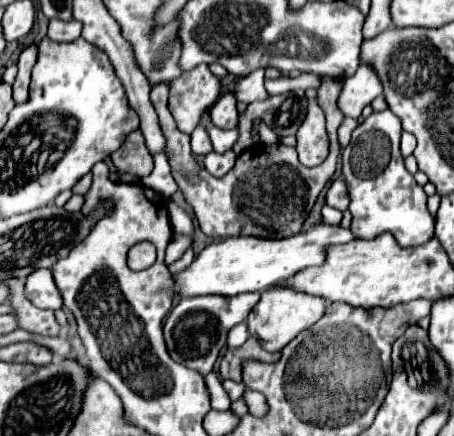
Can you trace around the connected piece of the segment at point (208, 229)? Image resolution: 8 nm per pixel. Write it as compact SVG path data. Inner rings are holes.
M324 77L322 87L316 91L316 101L326 115L326 131L330 137L330 153L322 165L304 167L298 161L296 149L286 147L282 143L276 143L276 145L256 143L238 155L236 165L230 173L226 173L222 179L216 179L194 161L190 153L190 135L184 135L178 131L176 121L172 113L168 111L168 85L158 83L152 87L150 99L158 113L162 131L168 137L170 167L172 167L174 179L180 185L186 203L194 209L200 229L208 237L224 239L234 235L252 235L252 237L266 237L266 239L286 239L302 231L302 225L308 213L312 211L318 193L324 189L324 185L332 179L336 171L336 161L340 153L336 129L344 119L342 111L336 105L340 89L342 89L342 79ZM236 181L238 181L238 215L236 215Z

